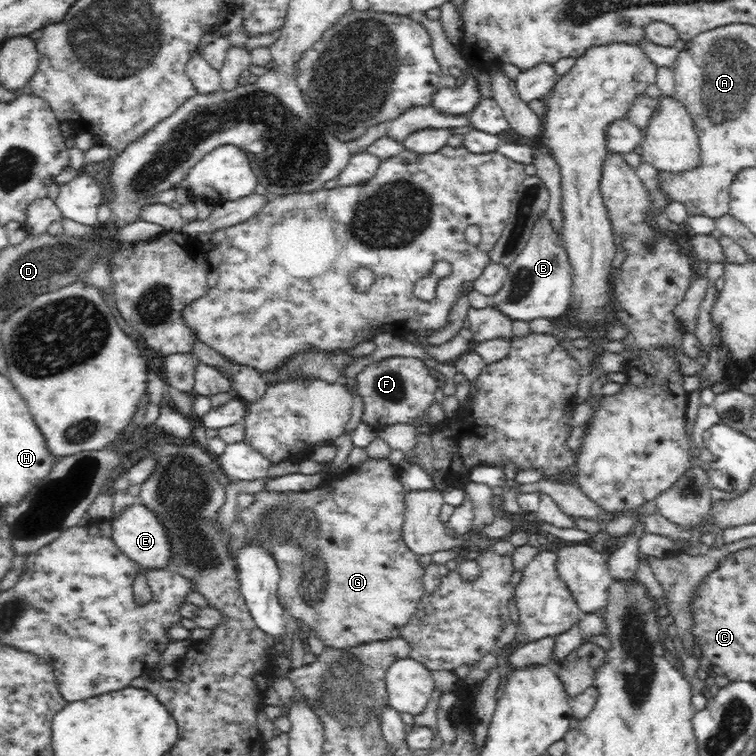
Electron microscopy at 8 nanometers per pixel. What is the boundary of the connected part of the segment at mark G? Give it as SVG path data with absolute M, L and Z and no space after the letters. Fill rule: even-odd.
M366 460L354 468L344 478L334 478L334 482L326 482L326 486L320 485L316 489L278 493L274 490L261 490L252 494L253 501L247 507L237 511L236 520L242 523L246 530L242 546L250 545L250 542L261 542L280 568L281 579L278 585L277 595L279 605L287 613L291 622L301 623L307 626L310 635L321 638L326 643L326 648L334 648L340 651L352 649L354 646L366 644L386 638L396 638L400 634L402 626L408 624L417 610L417 604L425 594L424 589L424 566L425 562L417 554L411 552L403 542L403 522L405 519L405 493L404 486L396 480L396 465L391 460Z

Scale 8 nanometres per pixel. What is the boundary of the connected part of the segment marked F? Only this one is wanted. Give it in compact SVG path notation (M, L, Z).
M388 357L368 364L354 376L355 384L350 394L360 395L364 410L360 422L370 426L390 426L398 423L428 422L428 409L434 403L438 388L437 377L418 358Z

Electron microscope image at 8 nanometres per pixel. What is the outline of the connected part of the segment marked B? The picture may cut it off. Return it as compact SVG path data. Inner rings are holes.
M546 212L544 218L536 222L524 250L507 269L502 288L491 296L491 306L512 322L532 322L536 318L559 321L562 314L569 309L573 296L573 268L562 246L562 238L554 233Z

